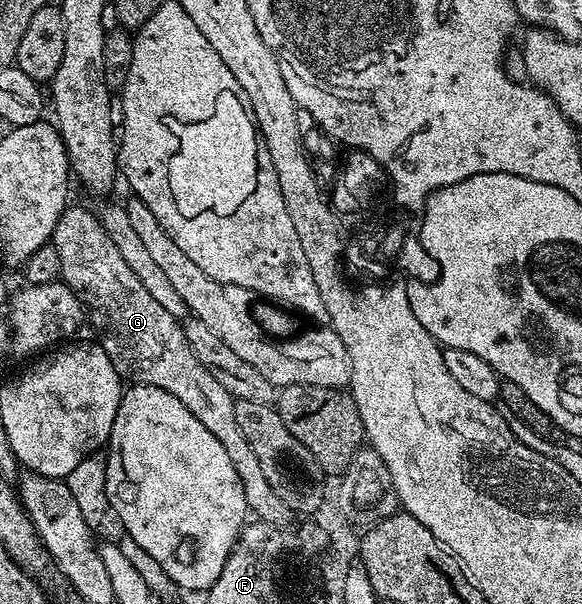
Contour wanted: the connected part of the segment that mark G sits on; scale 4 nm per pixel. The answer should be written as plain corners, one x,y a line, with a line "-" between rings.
70,204
63,215
59,215
59,223
55,223
51,243
55,251
59,251
60,280
80,295
88,324
97,328
101,350
111,358
119,376
126,382
159,387
167,391
167,395
175,395
175,399
179,399
179,403
183,403
183,407
187,407
187,411
223,443
243,483
249,513
258,521
284,526
284,521
291,517
291,510
275,491
271,491
271,483
267,483
263,467
259,467
259,458
247,439
243,439
243,431
239,431
239,423
235,423
234,397
218,383
211,371
207,371
207,367
203,367
203,363
199,363
199,359
195,359
182,322
164,309
143,288
143,283
139,283
135,271
131,271
123,255
119,255
111,235
103,231
100,216
94,210
92,213
81,205

